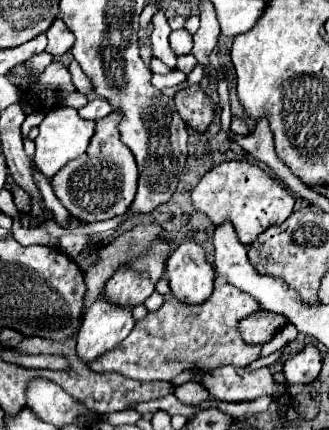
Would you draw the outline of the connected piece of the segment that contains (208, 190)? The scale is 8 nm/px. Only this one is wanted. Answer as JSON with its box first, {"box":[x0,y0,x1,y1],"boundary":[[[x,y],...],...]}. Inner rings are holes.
{"box":[192,160,294,246],"boundary":[[[224,160],[206,172],[192,190],[192,204],[198,212],[206,214],[214,224],[230,220],[244,246],[252,244],[256,236],[272,224],[284,222],[292,214],[294,196],[262,168],[246,160]]]}

